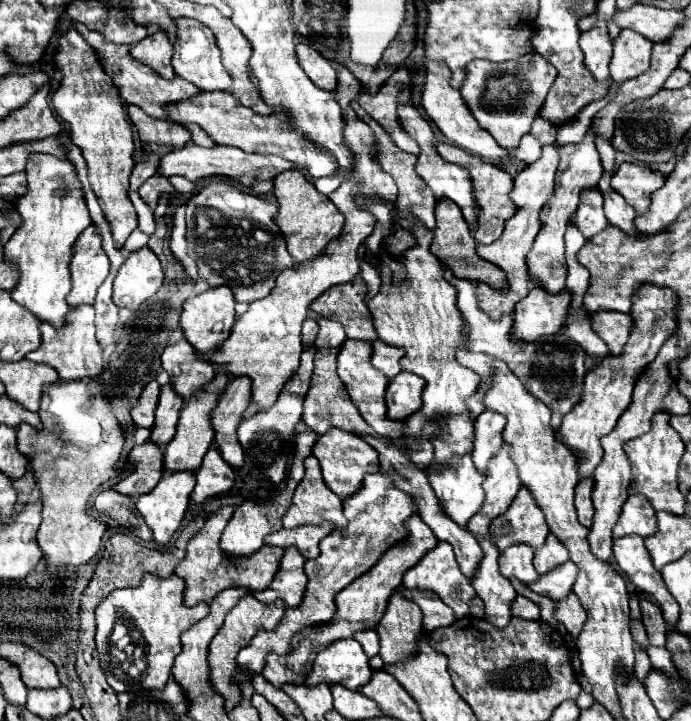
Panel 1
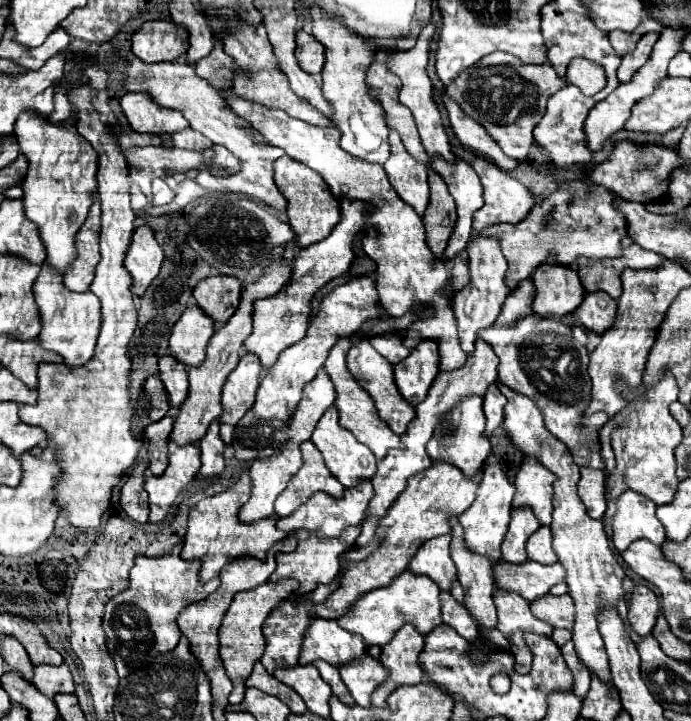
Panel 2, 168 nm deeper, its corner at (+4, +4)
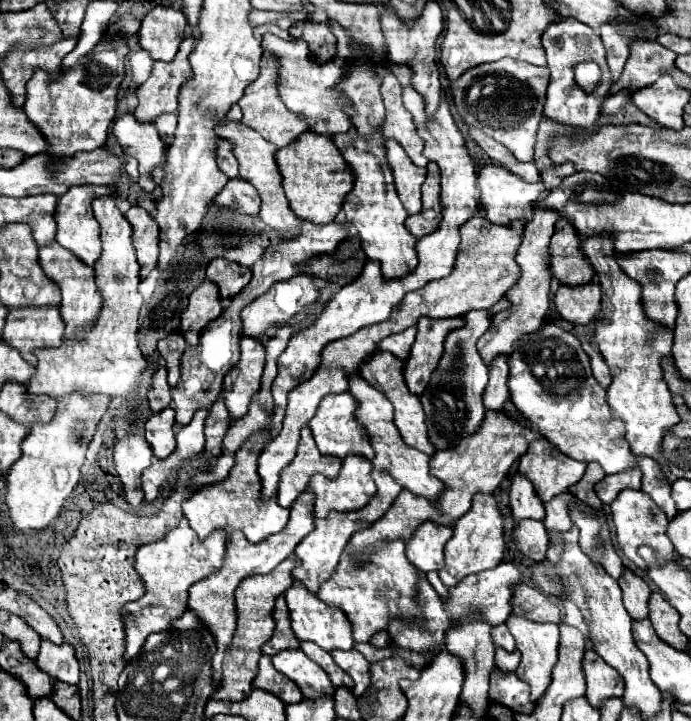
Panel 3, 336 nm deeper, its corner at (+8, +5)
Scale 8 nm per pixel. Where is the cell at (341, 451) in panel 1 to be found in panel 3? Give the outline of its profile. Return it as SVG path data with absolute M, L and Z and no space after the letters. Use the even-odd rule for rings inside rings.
M349 392L343 394L327 394L327 398L321 400L317 414L311 418L309 428L313 432L315 444L323 456L337 456L345 458L347 454L359 454L367 460L373 460L373 448L369 446L369 438L365 438L365 430L357 426L357 420L353 418L353 398L349 398Z

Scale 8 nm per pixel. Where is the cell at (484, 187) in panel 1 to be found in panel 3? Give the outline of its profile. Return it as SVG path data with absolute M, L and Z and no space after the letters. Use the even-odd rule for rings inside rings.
M481 164L477 172L479 188L481 188L481 208L485 212L485 218L493 224L497 222L513 222L513 220L531 220L533 216L533 202L543 194L545 186L543 182L525 182L505 170L503 166L495 164Z

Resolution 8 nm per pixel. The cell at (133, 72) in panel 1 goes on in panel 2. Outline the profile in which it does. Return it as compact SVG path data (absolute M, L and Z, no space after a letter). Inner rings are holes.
M119 45L117 49L119 49L119 55L125 57L129 63L129 75L125 77L125 85L129 91L147 91L155 99L155 103L159 103L161 107L179 109L195 131L209 137L215 145L227 147L239 159L241 169L237 175L227 177L227 179L216 179L210 172L210 162L214 153L211 149L205 150L203 163L198 168L195 179L197 184L217 194L231 191L231 193L249 195L253 199L261 199L277 211L287 209L287 201L279 193L279 189L273 181L273 163L275 163L275 159L279 159L283 155L283 151L279 147L269 147L267 143L253 143L253 135L249 135L249 131L245 131L245 127L241 127L241 119L237 119L237 115L233 115L229 111L229 107L225 107L225 103L221 103L221 95L217 95L217 91L205 79L199 79L195 75L193 65L185 65L185 63L147 65L141 59L131 57L123 45Z

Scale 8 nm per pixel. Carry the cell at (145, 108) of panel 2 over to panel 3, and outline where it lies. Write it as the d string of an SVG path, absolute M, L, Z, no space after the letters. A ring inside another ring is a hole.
M185 38L177 56L171 62L155 62L151 76L137 88L137 108L133 116L137 122L155 122L161 114L175 114L179 108L179 88L189 78L189 54L193 50L193 38Z

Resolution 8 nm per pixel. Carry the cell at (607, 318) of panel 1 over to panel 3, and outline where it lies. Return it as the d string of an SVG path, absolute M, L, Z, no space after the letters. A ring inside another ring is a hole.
M589 282L589 286L577 286L577 290L569 290L569 286L559 286L555 292L555 306L563 320L571 324L591 324L601 310L601 286Z

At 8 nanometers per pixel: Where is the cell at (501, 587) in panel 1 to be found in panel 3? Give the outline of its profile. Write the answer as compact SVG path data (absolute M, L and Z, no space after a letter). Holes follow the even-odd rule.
M511 614L505 620L509 632L515 638L515 646L521 652L521 662L515 670L515 676L529 682L531 690L533 690L533 702L539 700L539 696L545 692L545 688L549 686L549 678L551 678L551 670L557 662L557 644L559 644L559 628L553 624L541 624L541 622L533 622L527 620L523 616Z

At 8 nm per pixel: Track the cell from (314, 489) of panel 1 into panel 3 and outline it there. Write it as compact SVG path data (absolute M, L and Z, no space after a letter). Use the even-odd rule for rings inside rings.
M305 426L305 430L301 430L301 442L297 448L297 456L281 472L277 504L283 508L291 508L297 496L305 492L305 486L313 474L323 474L333 480L337 478L339 470L341 470L341 462L337 462L337 458L321 458L321 452L317 450L313 442L311 430Z

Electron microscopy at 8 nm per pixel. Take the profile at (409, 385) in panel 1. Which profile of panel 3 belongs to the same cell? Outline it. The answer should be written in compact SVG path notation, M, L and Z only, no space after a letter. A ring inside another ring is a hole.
M421 318L419 320L417 338L409 352L409 358L405 360L405 370L403 370L405 384L411 394L421 396L443 354L445 334L459 324L461 324L459 318L445 318L445 320Z

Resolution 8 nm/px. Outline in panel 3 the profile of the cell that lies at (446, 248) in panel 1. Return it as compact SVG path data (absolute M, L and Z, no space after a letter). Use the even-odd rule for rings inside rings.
M435 162L427 164L427 180L423 182L423 208L419 214L409 216L405 226L413 232L415 238L433 234L443 218L441 200L439 200L439 166Z

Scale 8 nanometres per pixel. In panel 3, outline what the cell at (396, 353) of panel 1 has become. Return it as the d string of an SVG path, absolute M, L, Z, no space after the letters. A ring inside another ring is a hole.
M407 328L405 332L399 332L381 340L377 346L379 350L391 352L399 360L405 360L405 354L409 354L409 346L413 346L413 338L415 338L415 328Z

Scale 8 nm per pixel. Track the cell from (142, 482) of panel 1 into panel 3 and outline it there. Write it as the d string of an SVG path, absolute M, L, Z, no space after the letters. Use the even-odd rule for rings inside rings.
M167 408L165 412L153 414L145 424L145 440L151 444L151 450L157 458L167 458L175 446L175 410Z

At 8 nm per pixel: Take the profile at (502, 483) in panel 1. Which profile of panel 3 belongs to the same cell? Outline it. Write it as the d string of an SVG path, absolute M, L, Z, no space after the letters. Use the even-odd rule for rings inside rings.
M475 494L473 496L473 506L463 518L453 524L453 536L445 546L445 568L439 572L441 582L451 588L455 586L461 578L489 570L497 566L503 560L503 550L505 550L505 538L503 538L503 514L499 508L499 502L495 500L493 494Z

